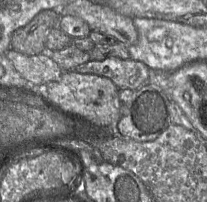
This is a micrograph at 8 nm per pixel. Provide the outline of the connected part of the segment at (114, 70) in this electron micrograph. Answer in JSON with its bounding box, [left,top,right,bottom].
[75,57,150,91]

